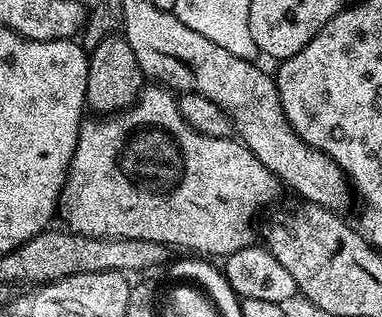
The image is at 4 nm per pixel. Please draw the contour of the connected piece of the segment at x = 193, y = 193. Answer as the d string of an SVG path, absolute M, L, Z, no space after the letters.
M164 86L142 87L140 96L137 97L132 108L127 108L123 112L114 112L104 118L93 118L97 120L82 119L79 138L75 146L75 154L71 158L69 173L65 176L65 185L61 191L59 201L59 216L65 219L64 227L68 231L76 232L78 236L88 236L89 238L112 238L114 240L142 240L143 242L155 242L164 244L170 249L186 248L189 254L200 254L205 258L224 258L235 254L235 250L243 250L254 243L253 240L253 215L260 208L268 209L269 200L276 198L283 192L283 185L274 172L269 172L259 158L250 148L246 148L237 138L211 138L203 136L195 131L192 126L185 121L183 114L179 114L175 96L170 89Z

